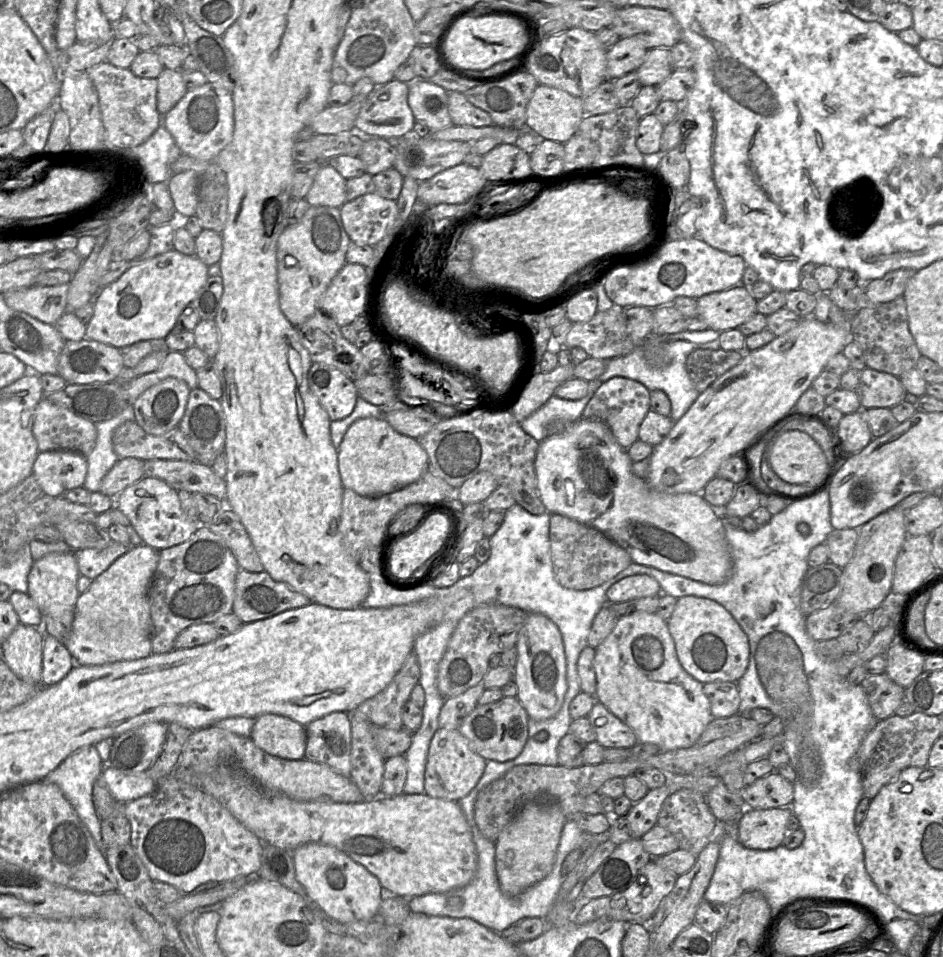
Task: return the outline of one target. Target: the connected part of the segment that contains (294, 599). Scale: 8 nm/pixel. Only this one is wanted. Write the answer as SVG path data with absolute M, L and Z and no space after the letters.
M239 569L236 575L232 612L243 623L266 619L286 610L304 607L310 602L307 596L295 591L283 582L273 580L264 570L262 572L248 572Z

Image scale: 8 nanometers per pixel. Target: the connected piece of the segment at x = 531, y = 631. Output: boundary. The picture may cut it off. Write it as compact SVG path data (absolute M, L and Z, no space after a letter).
M528 613L515 647L517 662L512 680L517 684L516 697L529 718L544 720L555 716L562 707L568 688L564 644L557 625L542 614Z

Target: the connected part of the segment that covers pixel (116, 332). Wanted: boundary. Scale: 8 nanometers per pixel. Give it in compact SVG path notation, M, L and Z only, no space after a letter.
M175 249L143 261L128 268L120 278L99 290L94 301L94 314L86 325L87 339L96 340L116 348L133 343L165 338L176 326L177 318L183 309L196 298L199 290L208 279L208 267L196 255L188 256Z

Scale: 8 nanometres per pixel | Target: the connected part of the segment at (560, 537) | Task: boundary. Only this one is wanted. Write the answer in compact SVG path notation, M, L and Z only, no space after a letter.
M550 515L549 539L554 576L564 588L595 588L615 577L632 563L627 551L609 537L591 526L563 515Z

